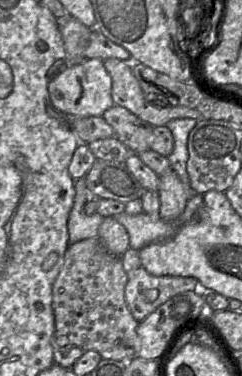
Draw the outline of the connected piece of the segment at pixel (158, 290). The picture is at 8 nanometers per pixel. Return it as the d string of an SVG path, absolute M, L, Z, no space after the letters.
M129 248L121 259L128 277L125 287L126 304L138 323L172 297L200 290L199 282L194 277L149 274L141 264L139 251L133 248Z

